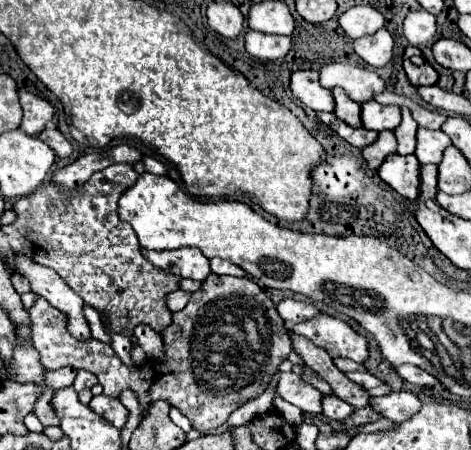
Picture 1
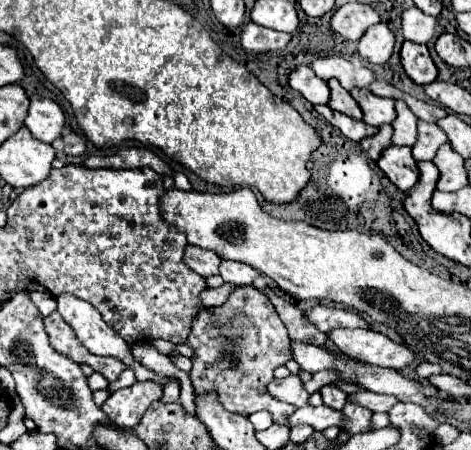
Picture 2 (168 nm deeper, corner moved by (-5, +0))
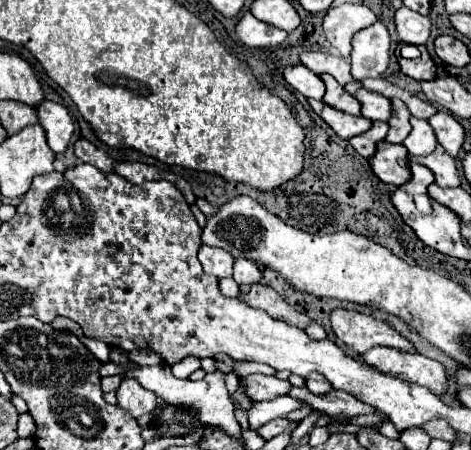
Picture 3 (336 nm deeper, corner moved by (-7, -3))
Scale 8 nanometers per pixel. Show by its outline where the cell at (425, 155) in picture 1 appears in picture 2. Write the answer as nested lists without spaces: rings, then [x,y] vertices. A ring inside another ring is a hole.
[[[419,122],[419,138],[413,146],[413,158],[417,162],[421,160],[431,160],[433,154],[437,154],[439,146],[445,144],[445,132],[437,126],[437,124],[429,124],[429,122]]]

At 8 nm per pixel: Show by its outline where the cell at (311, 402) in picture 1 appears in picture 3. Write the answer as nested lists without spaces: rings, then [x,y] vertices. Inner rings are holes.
[[[251,373],[247,377],[239,377],[239,387],[253,401],[269,401],[277,395],[285,395],[289,391],[289,381],[279,381],[277,377],[269,377],[263,373]]]

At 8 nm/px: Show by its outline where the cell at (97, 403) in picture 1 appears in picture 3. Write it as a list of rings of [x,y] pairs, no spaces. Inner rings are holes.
[[[131,377],[123,379],[123,383],[121,383],[119,391],[117,391],[117,399],[119,399],[119,407],[123,407],[135,419],[139,419],[141,415],[151,413],[159,403],[155,393],[143,389],[139,385],[139,381],[131,381]]]

